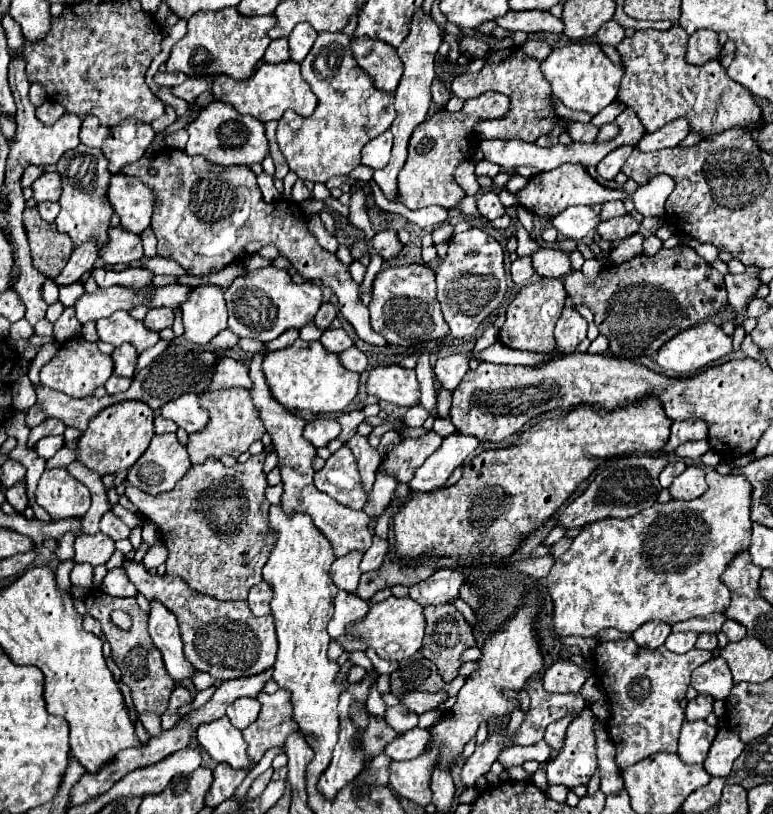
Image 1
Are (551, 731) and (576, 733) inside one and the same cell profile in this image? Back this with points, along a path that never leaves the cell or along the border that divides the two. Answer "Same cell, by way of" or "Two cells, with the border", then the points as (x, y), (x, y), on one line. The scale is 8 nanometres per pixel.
Two cells, with the border (549, 761), (555, 760), (562, 747), (564, 747), (567, 728), (574, 720), (574, 716)

